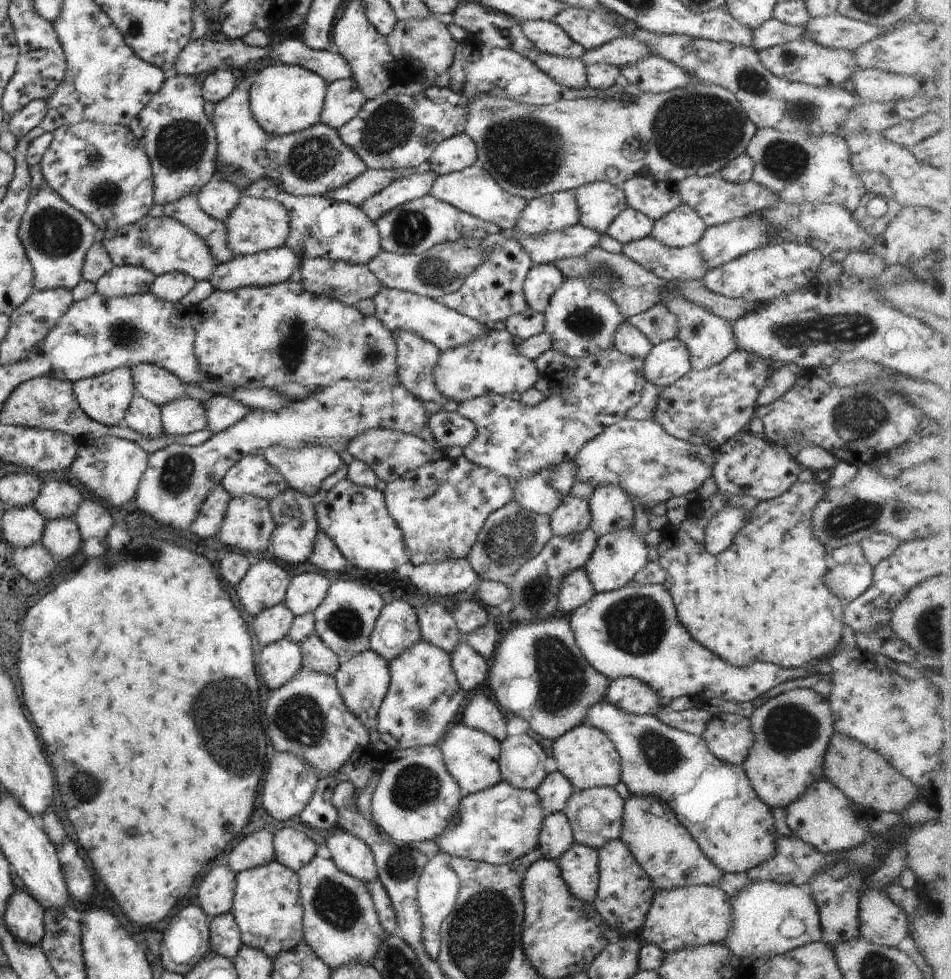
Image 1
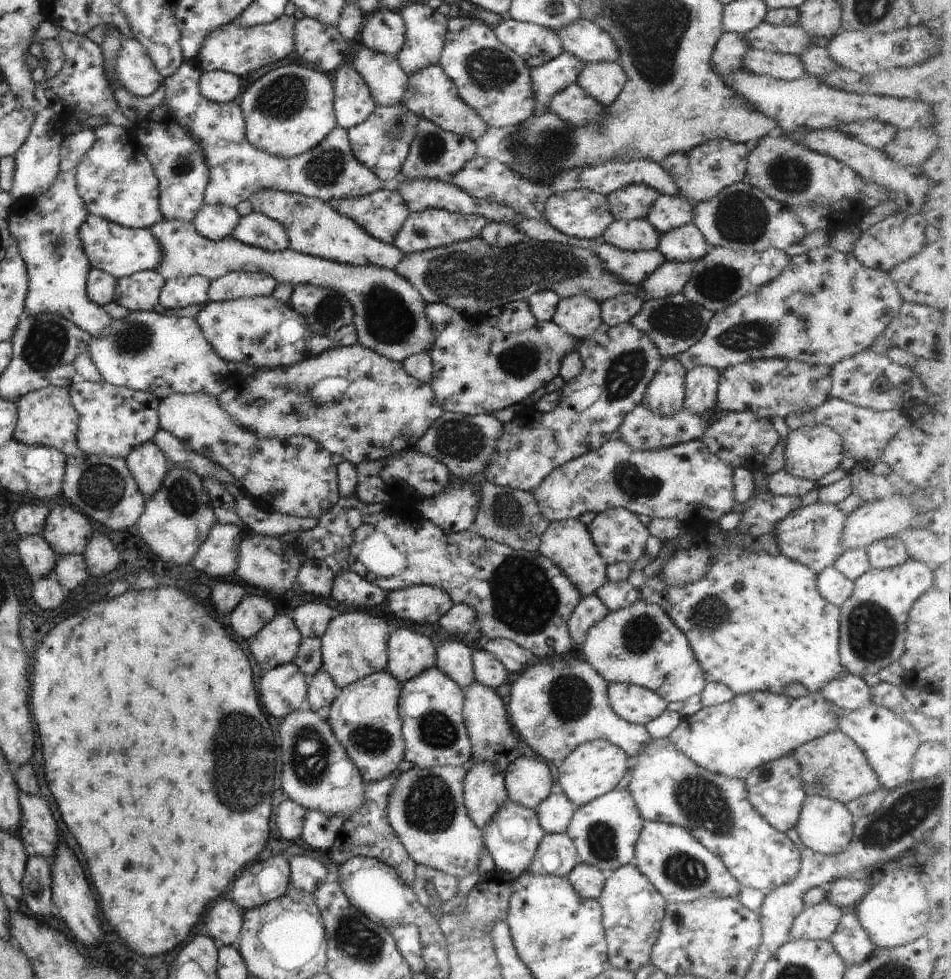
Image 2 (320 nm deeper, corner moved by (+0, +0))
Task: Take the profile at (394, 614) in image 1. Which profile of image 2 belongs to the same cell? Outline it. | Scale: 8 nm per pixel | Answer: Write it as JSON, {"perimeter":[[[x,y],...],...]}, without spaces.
{"perimeter":[[[396,628],[387,638],[386,648],[385,671],[399,683],[434,666],[435,650],[431,640],[413,630]]]}

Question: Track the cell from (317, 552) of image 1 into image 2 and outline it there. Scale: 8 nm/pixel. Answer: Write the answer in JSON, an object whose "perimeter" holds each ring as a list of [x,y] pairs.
{"perimeter":[[[341,572],[333,576],[331,582],[330,599],[343,604],[345,609],[363,610],[363,608],[377,608],[385,602],[386,596],[377,586],[360,578],[353,572]]]}

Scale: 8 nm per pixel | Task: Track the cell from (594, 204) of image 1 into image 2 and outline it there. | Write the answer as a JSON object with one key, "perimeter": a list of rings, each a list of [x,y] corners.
{"perimeter":[[[626,185],[605,196],[609,214],[616,220],[636,220],[645,218],[649,206],[657,198],[657,192],[649,186]]]}

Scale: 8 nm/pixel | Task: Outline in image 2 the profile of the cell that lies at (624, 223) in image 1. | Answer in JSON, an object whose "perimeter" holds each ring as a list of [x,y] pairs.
{"perimeter":[[[645,218],[614,219],[605,228],[600,240],[623,251],[638,252],[657,248],[658,233]]]}

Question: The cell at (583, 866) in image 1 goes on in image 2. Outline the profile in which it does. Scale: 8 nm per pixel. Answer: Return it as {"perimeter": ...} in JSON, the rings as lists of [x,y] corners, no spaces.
{"perimeter":[[[578,863],[567,874],[566,880],[577,892],[578,896],[585,899],[596,900],[603,888],[606,873],[599,871],[588,864]]]}

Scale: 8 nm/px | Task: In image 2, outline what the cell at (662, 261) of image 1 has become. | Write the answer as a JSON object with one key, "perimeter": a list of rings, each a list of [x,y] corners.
{"perimeter":[[[601,242],[601,245],[590,250],[595,256],[599,256],[605,272],[621,278],[621,282],[627,282],[627,284],[640,284],[665,262],[665,258],[657,248],[638,252],[623,251]]]}

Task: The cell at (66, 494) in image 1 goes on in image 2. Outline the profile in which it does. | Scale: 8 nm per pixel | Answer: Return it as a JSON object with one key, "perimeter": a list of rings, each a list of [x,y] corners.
{"perimeter":[[[60,504],[49,507],[40,536],[57,554],[81,554],[92,536],[91,521],[75,506]]]}

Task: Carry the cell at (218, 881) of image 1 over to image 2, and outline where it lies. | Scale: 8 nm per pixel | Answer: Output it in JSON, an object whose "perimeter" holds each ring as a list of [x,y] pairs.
{"perimeter":[[[226,894],[213,902],[205,914],[205,930],[218,945],[236,946],[242,910]]]}

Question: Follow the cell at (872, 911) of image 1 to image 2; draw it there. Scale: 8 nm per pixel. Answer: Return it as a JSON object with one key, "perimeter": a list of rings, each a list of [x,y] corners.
{"perimeter":[[[919,866],[905,870],[885,869],[883,874],[877,875],[871,890],[855,908],[859,925],[876,948],[889,949],[918,940],[927,931],[930,916],[927,898],[919,882]]]}

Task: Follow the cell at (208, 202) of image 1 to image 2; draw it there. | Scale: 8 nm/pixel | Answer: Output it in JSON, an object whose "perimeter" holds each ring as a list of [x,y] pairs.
{"perimeter":[[[223,204],[202,206],[195,212],[192,224],[195,231],[209,241],[222,240],[231,236],[240,216],[235,208]]]}

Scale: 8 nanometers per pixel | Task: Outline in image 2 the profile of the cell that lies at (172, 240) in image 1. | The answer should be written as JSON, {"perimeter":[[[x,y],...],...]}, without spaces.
{"perimeter":[[[88,214],[86,220],[81,222],[79,228],[79,240],[81,248],[87,256],[90,269],[98,269],[113,278],[132,276],[137,272],[156,271],[161,266],[161,244],[155,240],[155,236],[145,229],[133,229],[109,222],[105,218]]]}

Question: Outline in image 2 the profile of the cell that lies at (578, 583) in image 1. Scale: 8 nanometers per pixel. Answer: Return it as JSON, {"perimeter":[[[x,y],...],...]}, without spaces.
{"perimeter":[[[590,595],[580,598],[575,608],[573,608],[573,612],[569,614],[569,619],[566,623],[569,638],[571,638],[575,647],[585,642],[587,628],[591,628],[607,612],[605,606],[597,599],[597,596]]]}

